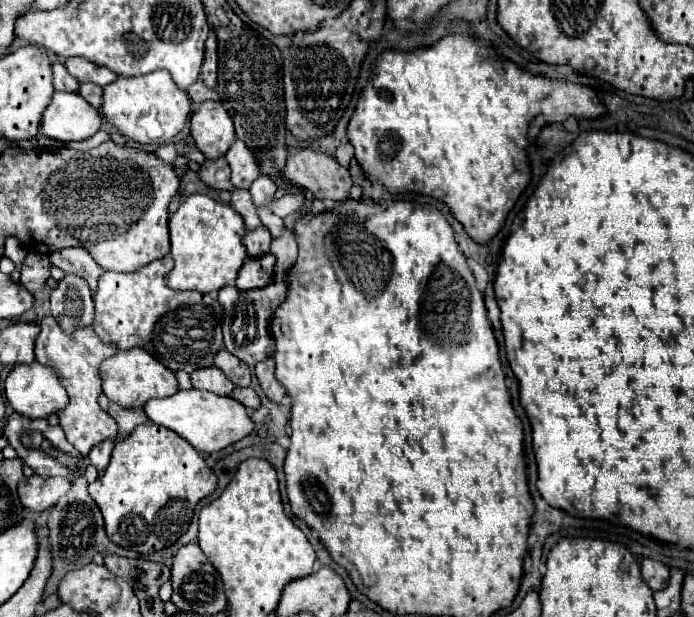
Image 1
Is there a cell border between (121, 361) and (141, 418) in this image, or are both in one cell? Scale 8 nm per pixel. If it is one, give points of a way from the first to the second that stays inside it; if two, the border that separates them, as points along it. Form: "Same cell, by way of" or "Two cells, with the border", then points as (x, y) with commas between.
Two cells, with the border (103, 393), (110, 400), (112, 400), (112, 402), (115, 402), (116, 404), (123, 406), (124, 408), (143, 409)

